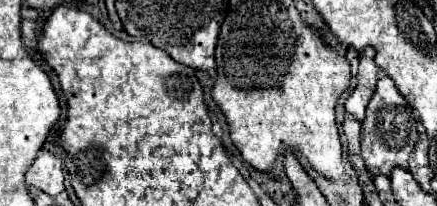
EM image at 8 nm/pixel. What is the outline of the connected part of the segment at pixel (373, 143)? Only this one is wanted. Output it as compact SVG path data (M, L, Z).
M381 76L377 82L377 90L367 106L367 116L361 128L361 156L371 176L391 176L393 168L409 170L409 156L413 152L415 142L419 140L417 120L407 106L405 98L397 90L395 82L389 76Z

